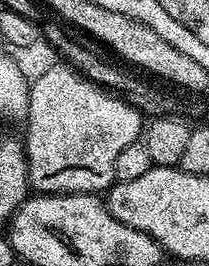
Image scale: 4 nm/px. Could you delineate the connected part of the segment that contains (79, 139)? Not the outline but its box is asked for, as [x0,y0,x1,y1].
[26,66,144,196]

